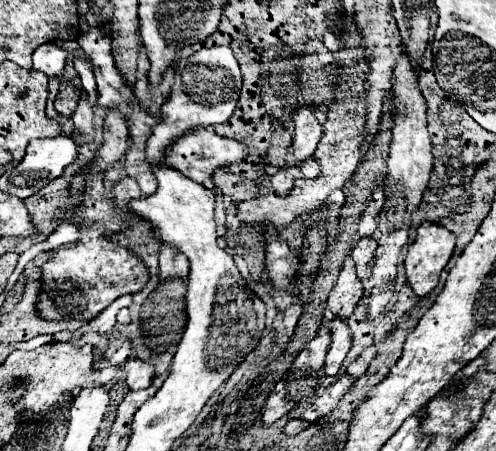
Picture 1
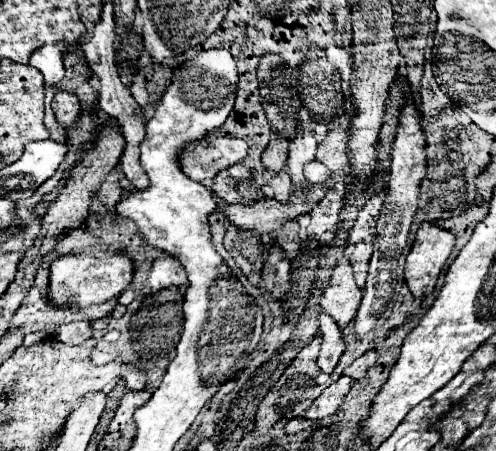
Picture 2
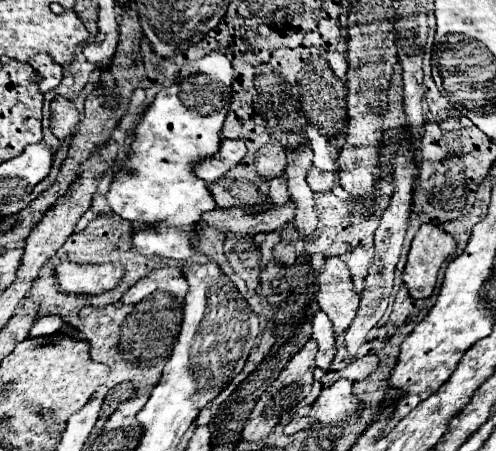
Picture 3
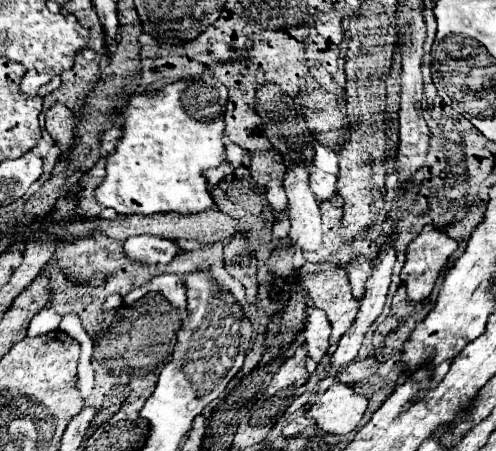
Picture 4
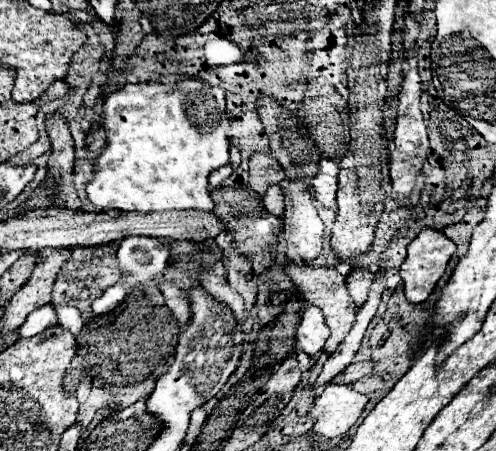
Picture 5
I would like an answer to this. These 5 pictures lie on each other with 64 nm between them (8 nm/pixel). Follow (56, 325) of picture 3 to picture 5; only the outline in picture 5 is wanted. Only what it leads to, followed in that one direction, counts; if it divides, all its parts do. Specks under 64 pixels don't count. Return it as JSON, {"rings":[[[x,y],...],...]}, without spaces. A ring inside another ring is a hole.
{"rings":[[[47,304],[28,314],[26,322],[20,326],[20,332],[16,332],[16,338],[22,340],[22,338],[36,336],[36,334],[40,334],[42,330],[46,330],[46,328],[50,328],[54,324],[58,324],[56,312],[54,312],[50,304]]]}

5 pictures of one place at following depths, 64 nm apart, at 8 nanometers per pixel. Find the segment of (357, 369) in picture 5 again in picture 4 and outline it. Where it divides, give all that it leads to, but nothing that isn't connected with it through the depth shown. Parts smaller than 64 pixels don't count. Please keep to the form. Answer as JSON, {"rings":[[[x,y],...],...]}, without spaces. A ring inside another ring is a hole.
{"rings":[[[364,358],[364,360],[358,360],[358,362],[348,364],[342,372],[338,372],[334,376],[334,380],[336,382],[346,382],[346,384],[356,384],[356,382],[372,376],[376,370],[378,370],[376,358]]]}

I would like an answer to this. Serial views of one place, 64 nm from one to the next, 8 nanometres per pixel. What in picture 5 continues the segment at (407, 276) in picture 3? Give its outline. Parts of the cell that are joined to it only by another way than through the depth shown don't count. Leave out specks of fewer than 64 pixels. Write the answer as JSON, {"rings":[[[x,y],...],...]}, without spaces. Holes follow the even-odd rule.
{"rings":[[[424,228],[410,244],[408,244],[408,256],[404,260],[404,264],[400,266],[400,276],[404,282],[404,292],[408,302],[424,302],[428,300],[428,296],[432,294],[436,282],[440,280],[440,276],[444,274],[450,258],[456,252],[456,244],[446,238],[442,232],[432,230],[432,228]]]}

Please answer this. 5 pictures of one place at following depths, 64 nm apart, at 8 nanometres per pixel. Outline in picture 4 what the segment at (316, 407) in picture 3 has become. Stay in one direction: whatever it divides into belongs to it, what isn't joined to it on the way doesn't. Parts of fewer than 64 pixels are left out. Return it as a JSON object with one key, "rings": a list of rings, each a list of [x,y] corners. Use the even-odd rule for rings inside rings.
{"rings":[[[336,382],[324,394],[318,396],[308,416],[316,420],[316,426],[326,434],[348,434],[364,416],[368,398],[356,394],[352,386]]]}

